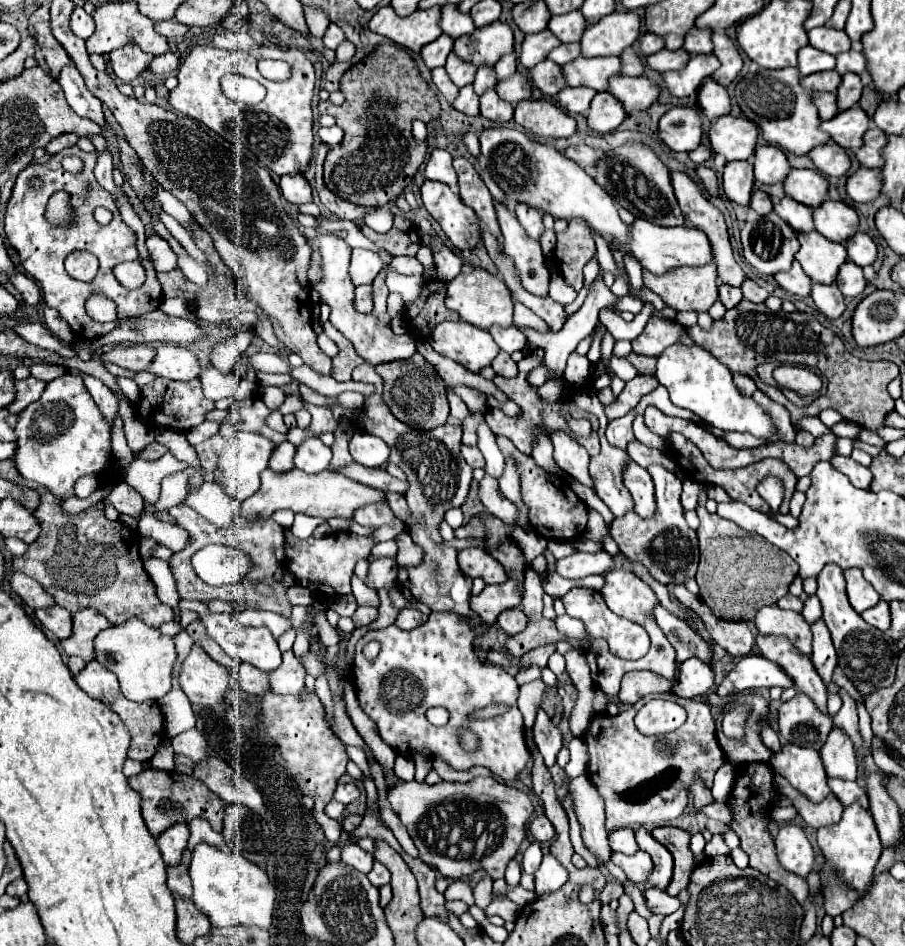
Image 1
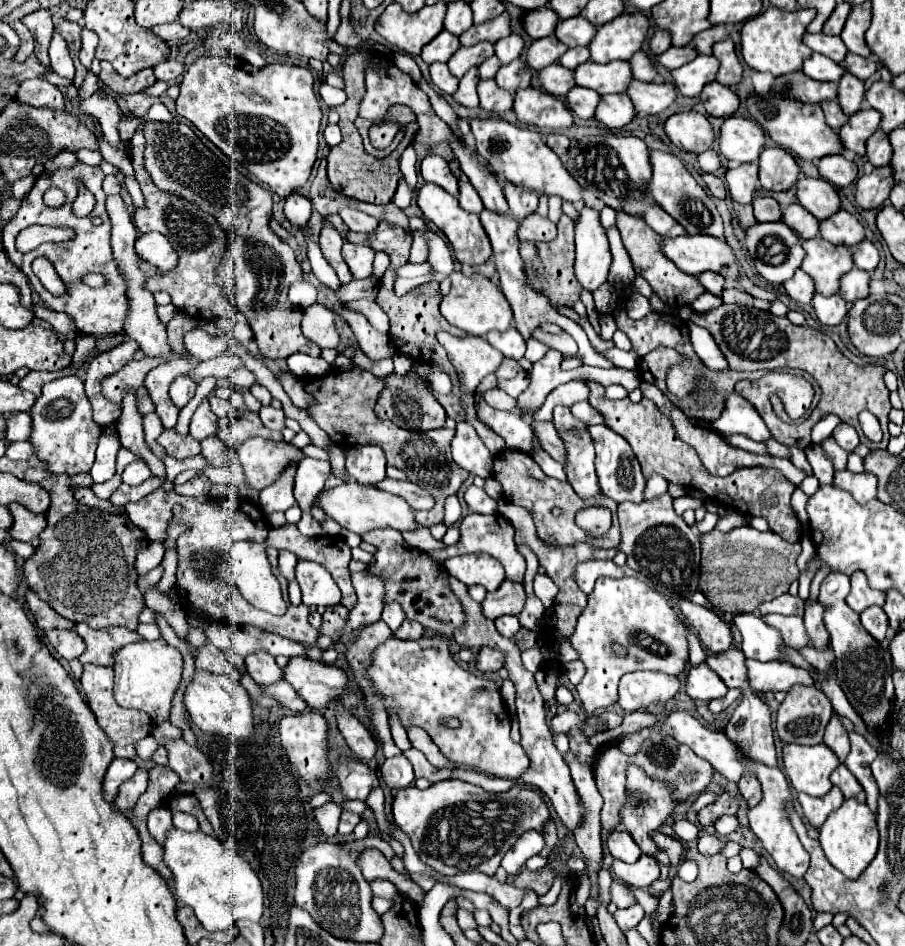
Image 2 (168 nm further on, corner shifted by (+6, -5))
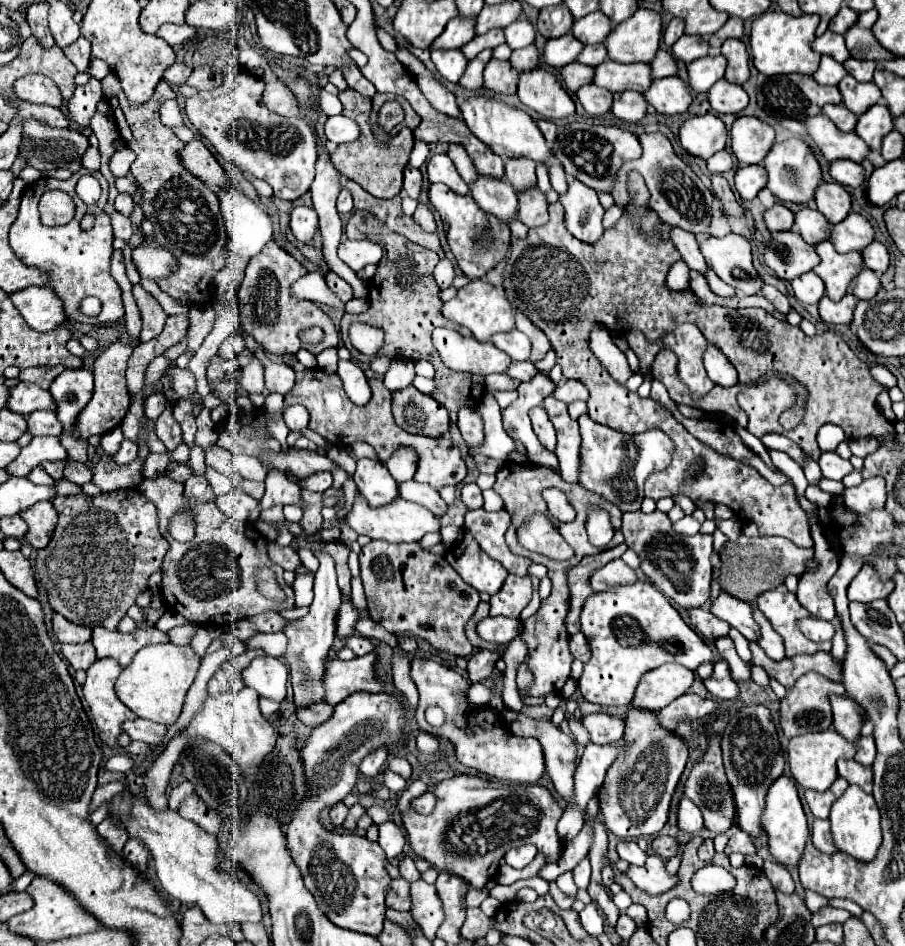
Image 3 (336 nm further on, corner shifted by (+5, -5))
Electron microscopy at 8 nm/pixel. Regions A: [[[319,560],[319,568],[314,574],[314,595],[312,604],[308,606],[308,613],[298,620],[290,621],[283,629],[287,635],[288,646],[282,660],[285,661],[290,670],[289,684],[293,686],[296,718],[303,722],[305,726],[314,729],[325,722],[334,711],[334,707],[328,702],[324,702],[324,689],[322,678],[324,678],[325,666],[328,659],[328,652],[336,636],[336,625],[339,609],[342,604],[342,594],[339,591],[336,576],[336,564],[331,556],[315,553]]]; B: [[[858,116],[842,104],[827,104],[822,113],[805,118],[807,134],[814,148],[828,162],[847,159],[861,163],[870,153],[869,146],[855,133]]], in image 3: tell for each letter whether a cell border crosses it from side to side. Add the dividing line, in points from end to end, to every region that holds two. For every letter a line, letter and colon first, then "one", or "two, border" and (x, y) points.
A: two, border (323, 701), (309, 704), (295, 708)
B: two, border (822, 113), (842, 131), (854, 131)

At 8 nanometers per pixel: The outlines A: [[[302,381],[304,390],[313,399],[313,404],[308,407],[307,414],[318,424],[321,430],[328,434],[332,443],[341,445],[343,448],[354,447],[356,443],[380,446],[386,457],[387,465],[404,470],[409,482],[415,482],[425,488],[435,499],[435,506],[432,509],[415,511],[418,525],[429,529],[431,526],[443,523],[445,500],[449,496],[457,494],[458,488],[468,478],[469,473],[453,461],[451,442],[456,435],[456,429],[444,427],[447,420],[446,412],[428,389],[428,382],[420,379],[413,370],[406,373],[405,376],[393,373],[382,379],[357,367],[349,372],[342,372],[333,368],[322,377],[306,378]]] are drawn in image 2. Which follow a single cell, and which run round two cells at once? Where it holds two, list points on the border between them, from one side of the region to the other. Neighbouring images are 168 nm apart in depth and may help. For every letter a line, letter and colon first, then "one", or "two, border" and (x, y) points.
A: two, border (385, 379), (374, 404), (374, 412), (381, 419), (393, 421), (406, 429), (443, 427)

